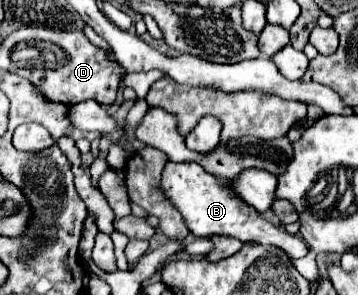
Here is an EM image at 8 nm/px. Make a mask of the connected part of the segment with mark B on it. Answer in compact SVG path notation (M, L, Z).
M167 161L159 187L163 189L163 195L171 201L171 205L181 213L187 229L195 237L225 235L225 237L235 237L239 241L259 241L263 245L277 245L285 249L291 259L299 259L307 253L307 245L301 237L289 235L285 227L265 221L255 209L239 201L239 197L235 197L227 189L227 183L229 183L227 179L217 179L209 175L199 163Z

